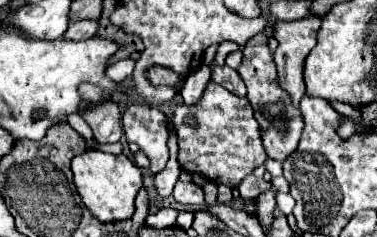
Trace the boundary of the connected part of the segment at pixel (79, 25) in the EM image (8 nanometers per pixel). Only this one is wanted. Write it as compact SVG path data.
M95 20L73 22L73 24L69 24L67 32L63 34L63 40L87 40L87 38L93 38L95 26L97 26Z

